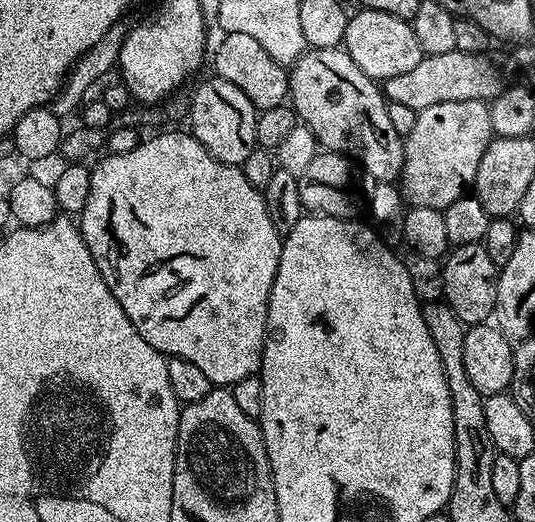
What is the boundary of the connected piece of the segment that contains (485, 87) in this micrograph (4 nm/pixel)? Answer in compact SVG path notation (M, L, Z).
M457 49L446 51L446 55L425 55L418 67L383 82L382 92L388 101L403 103L417 111L434 107L434 103L454 103L462 99L491 102L506 88L506 80L499 63L488 56L487 52L463 53Z

